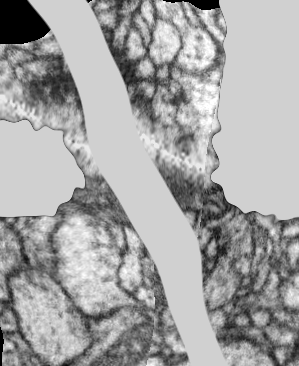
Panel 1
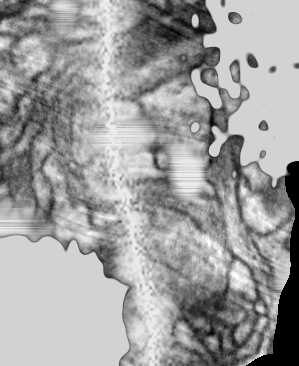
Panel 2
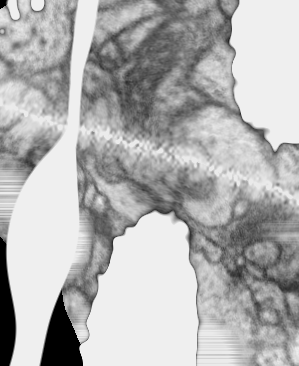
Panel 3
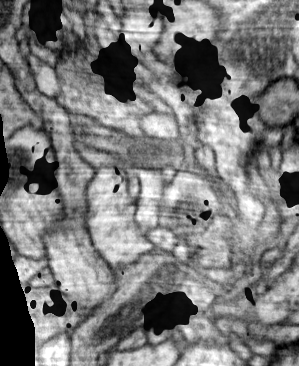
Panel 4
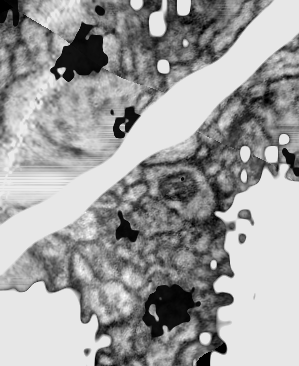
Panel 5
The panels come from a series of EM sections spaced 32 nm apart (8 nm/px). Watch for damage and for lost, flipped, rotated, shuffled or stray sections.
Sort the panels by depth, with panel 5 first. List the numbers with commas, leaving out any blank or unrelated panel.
5, 2, 4, 1, 3

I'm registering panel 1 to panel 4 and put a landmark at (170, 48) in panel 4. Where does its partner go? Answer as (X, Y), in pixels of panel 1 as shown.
(181, 68)

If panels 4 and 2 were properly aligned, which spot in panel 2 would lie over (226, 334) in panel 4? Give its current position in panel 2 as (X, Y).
(82, 20)

